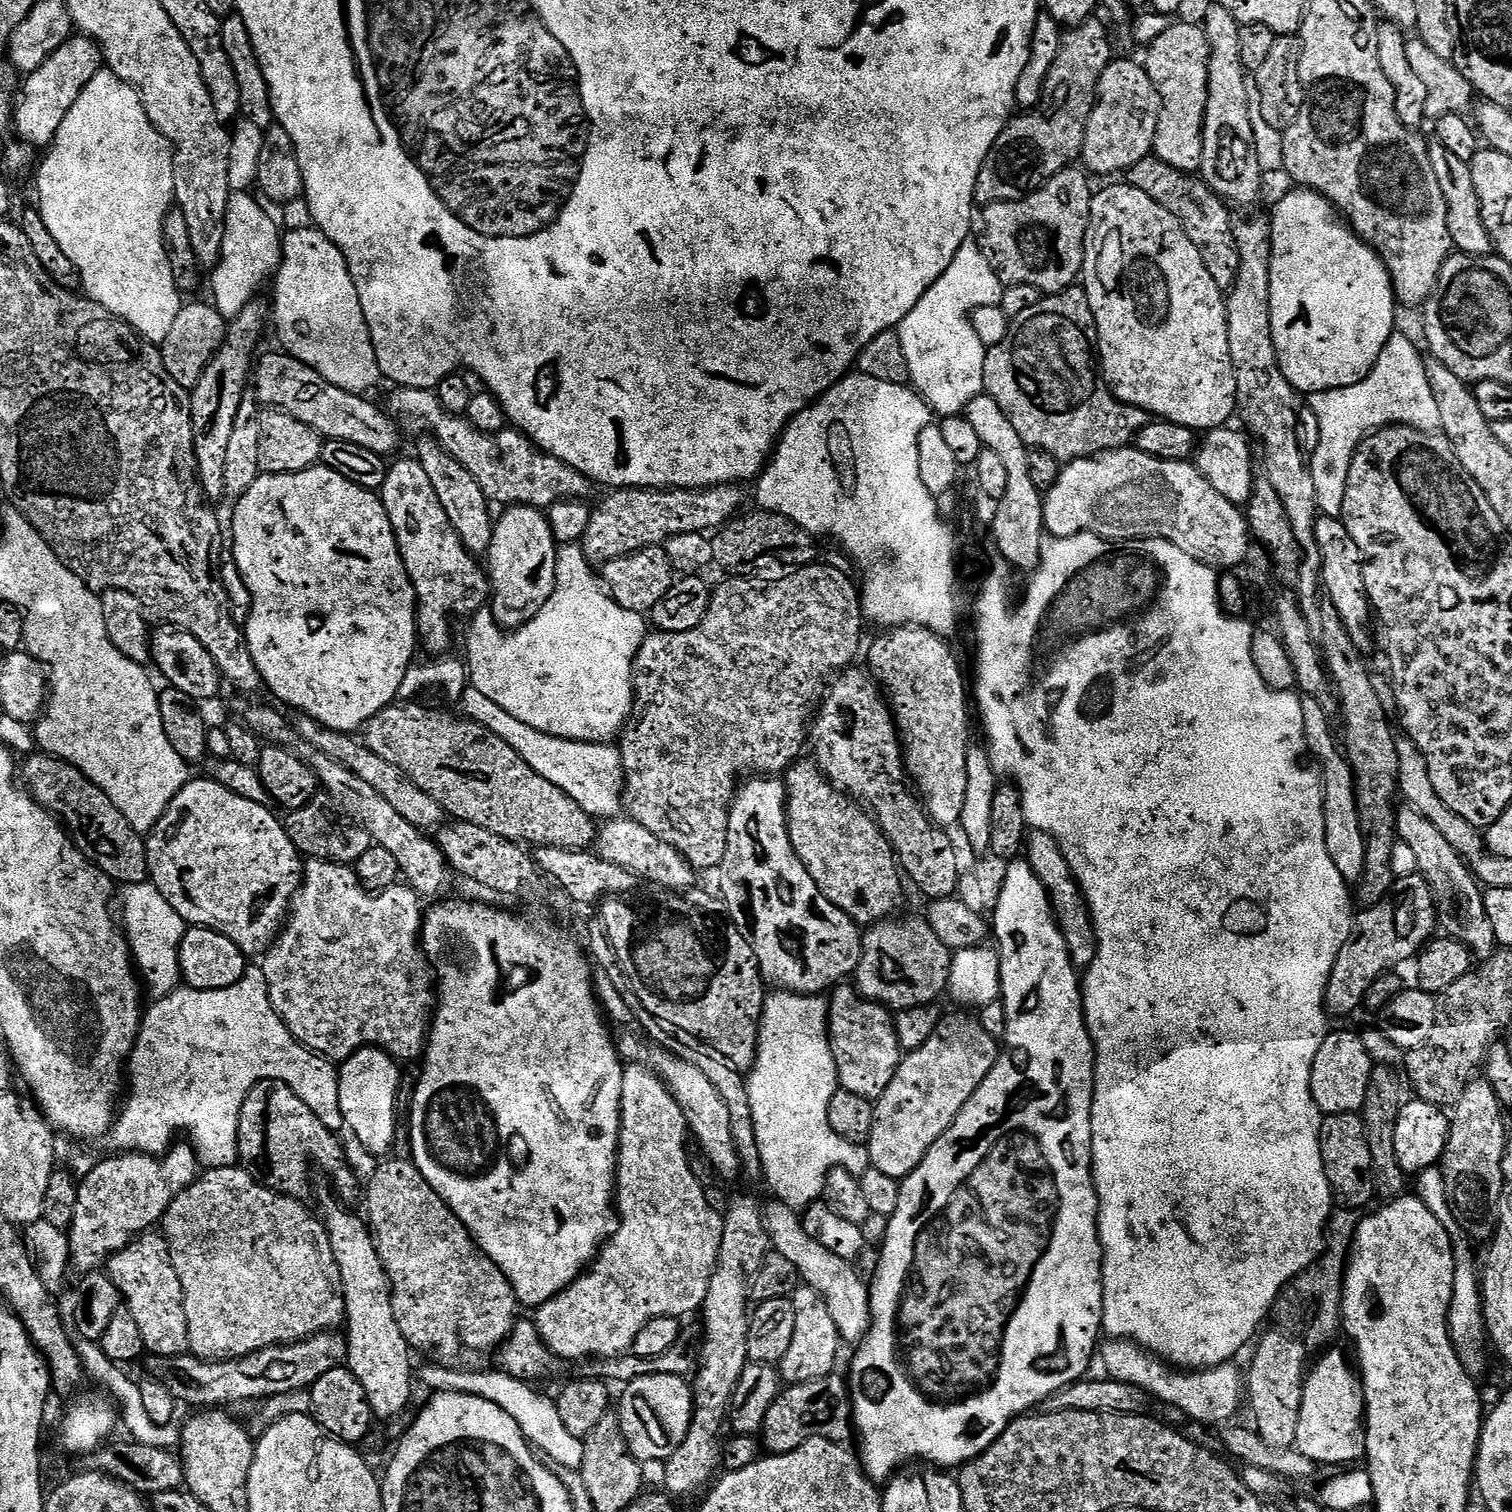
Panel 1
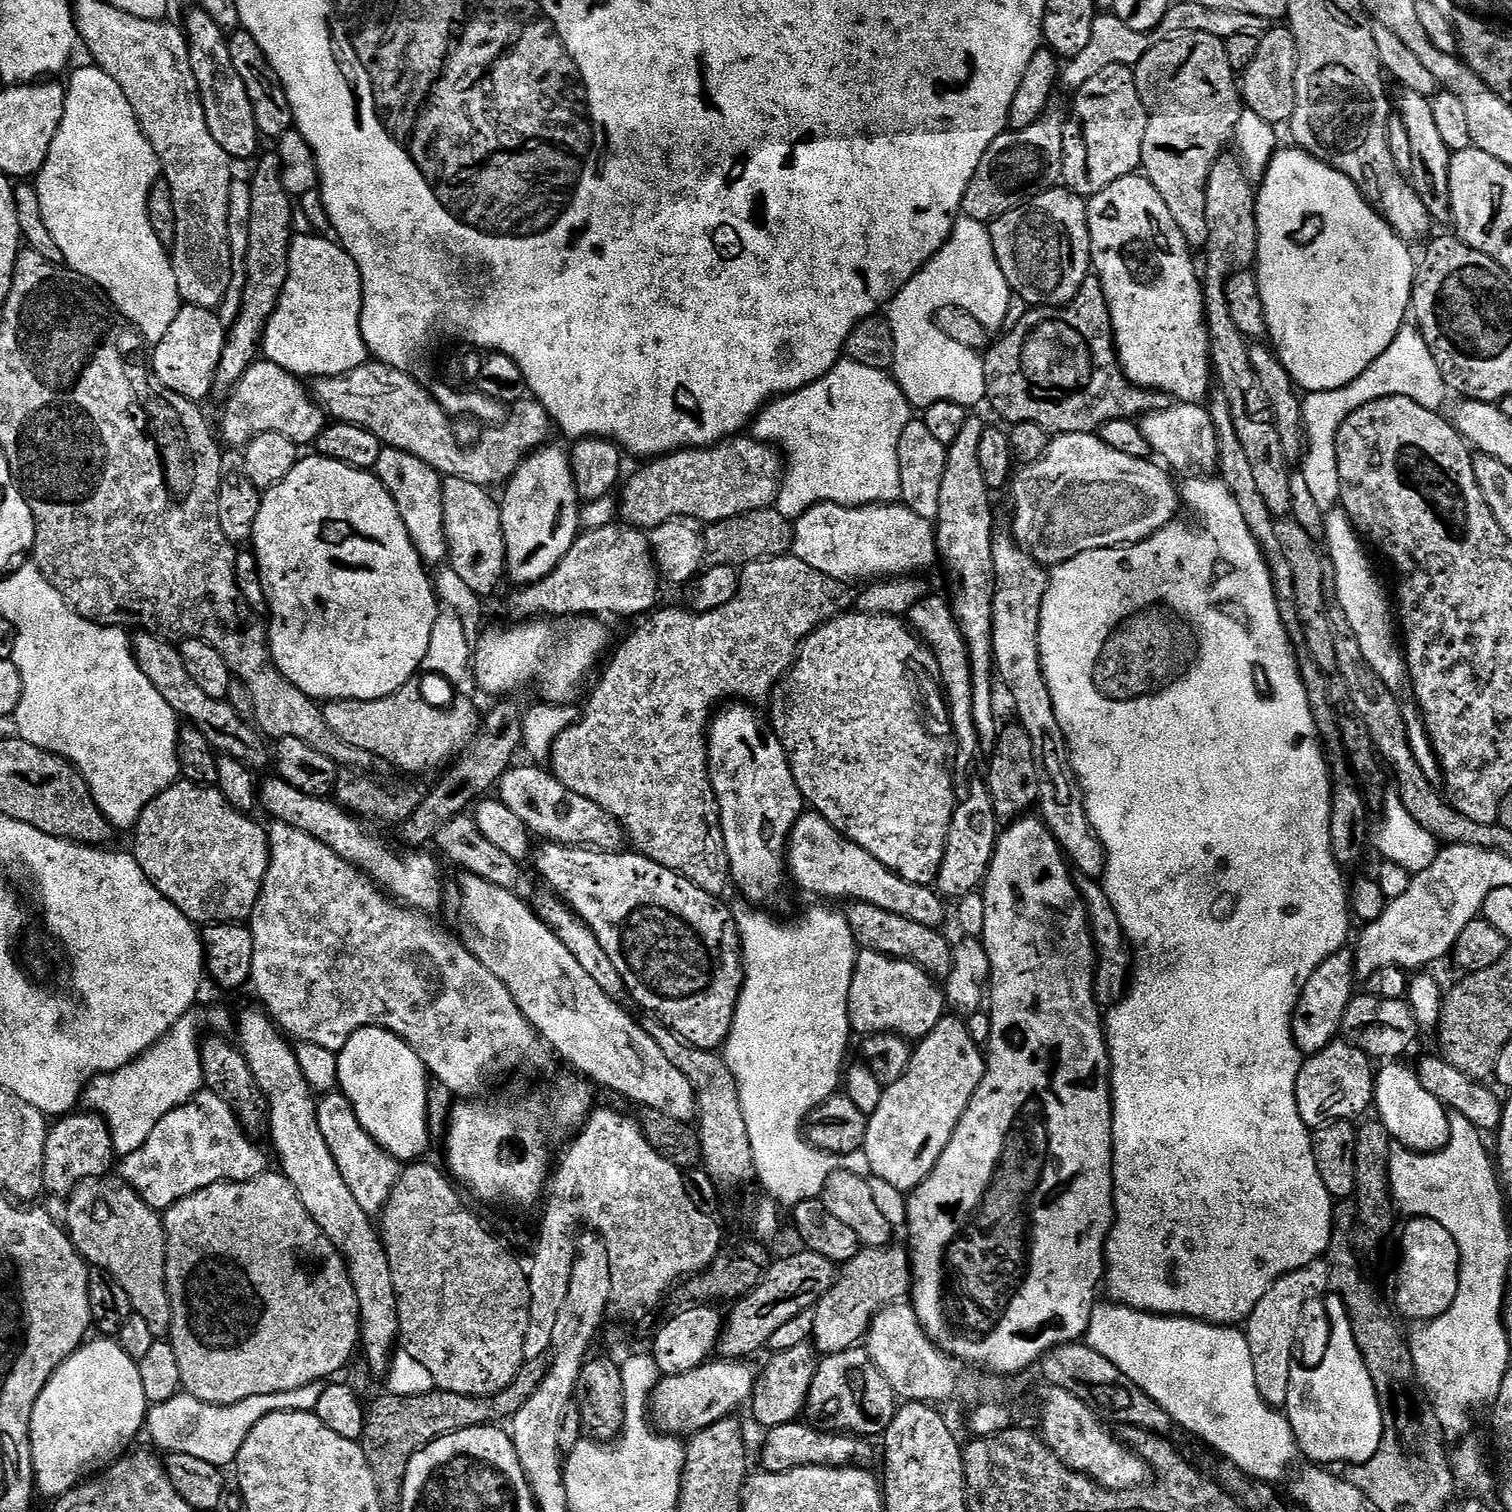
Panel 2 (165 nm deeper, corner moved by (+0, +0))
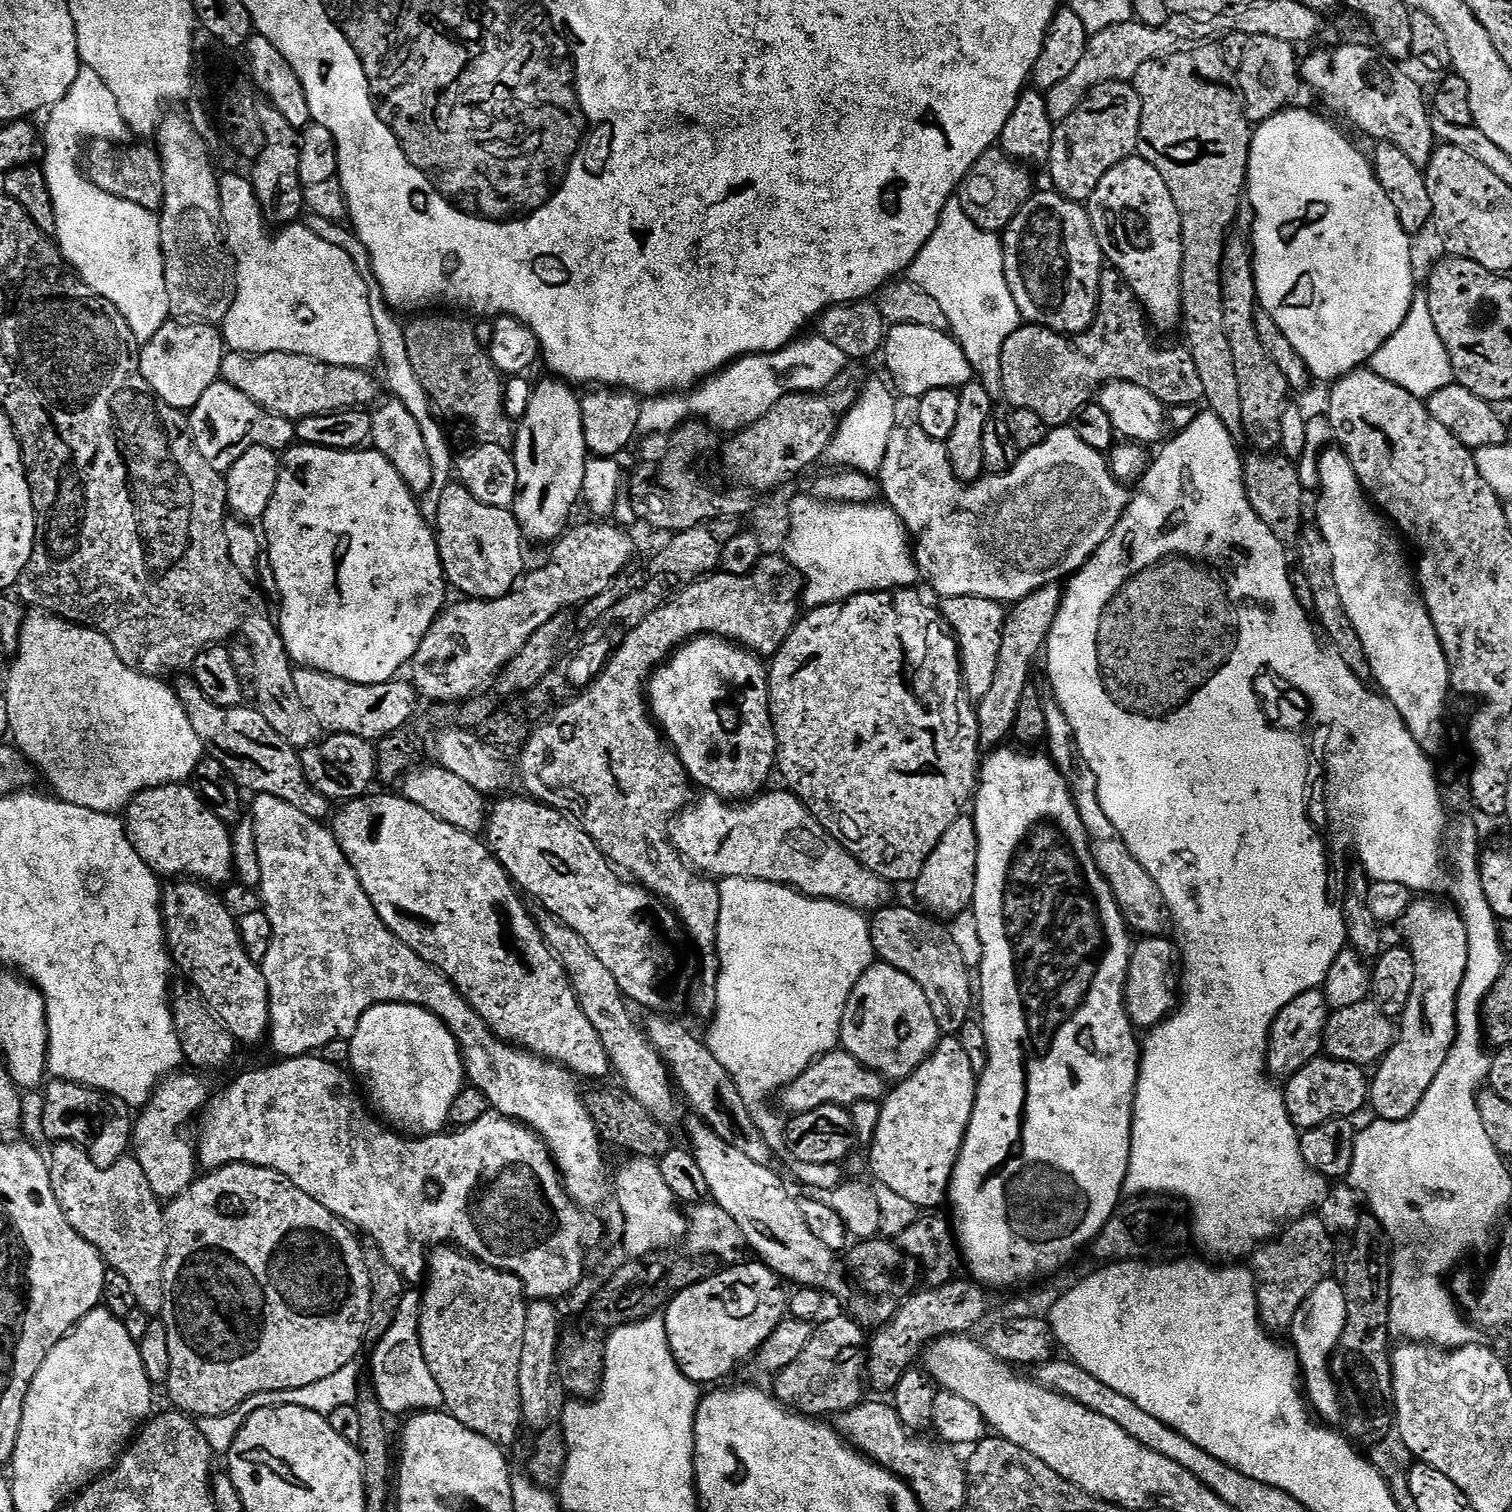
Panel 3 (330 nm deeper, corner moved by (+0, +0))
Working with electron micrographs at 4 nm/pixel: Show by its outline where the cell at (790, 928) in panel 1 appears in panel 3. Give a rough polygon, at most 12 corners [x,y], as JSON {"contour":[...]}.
{"contour":[[723,636],[653,672],[653,720],[729,802],[774,776],[768,668]]}

